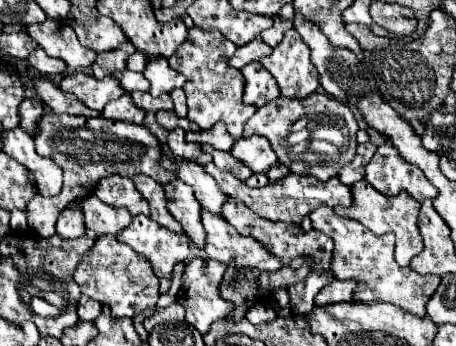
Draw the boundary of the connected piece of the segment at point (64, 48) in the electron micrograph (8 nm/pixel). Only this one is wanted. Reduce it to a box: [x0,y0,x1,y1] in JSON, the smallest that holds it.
[28,18,96,68]

